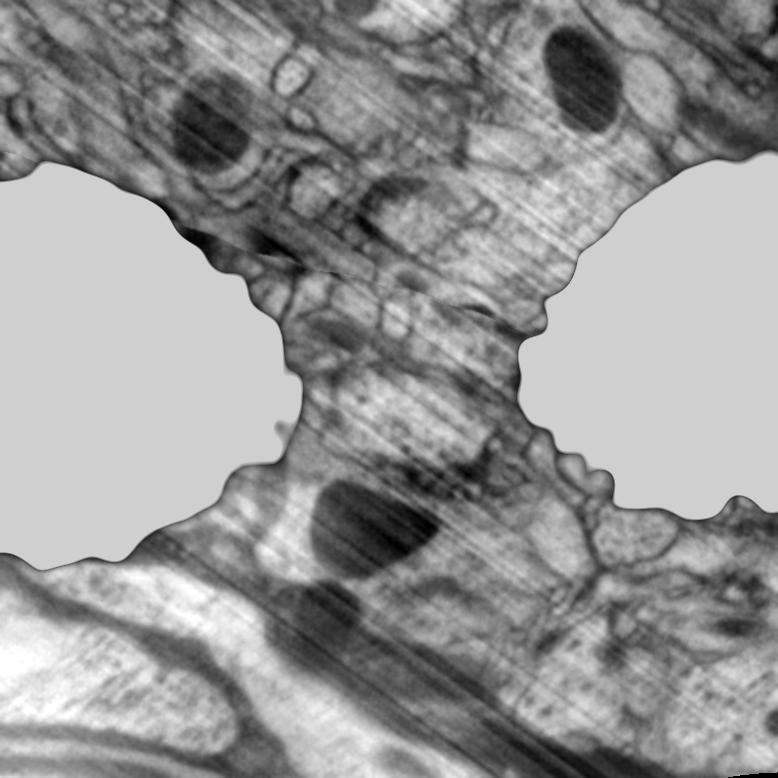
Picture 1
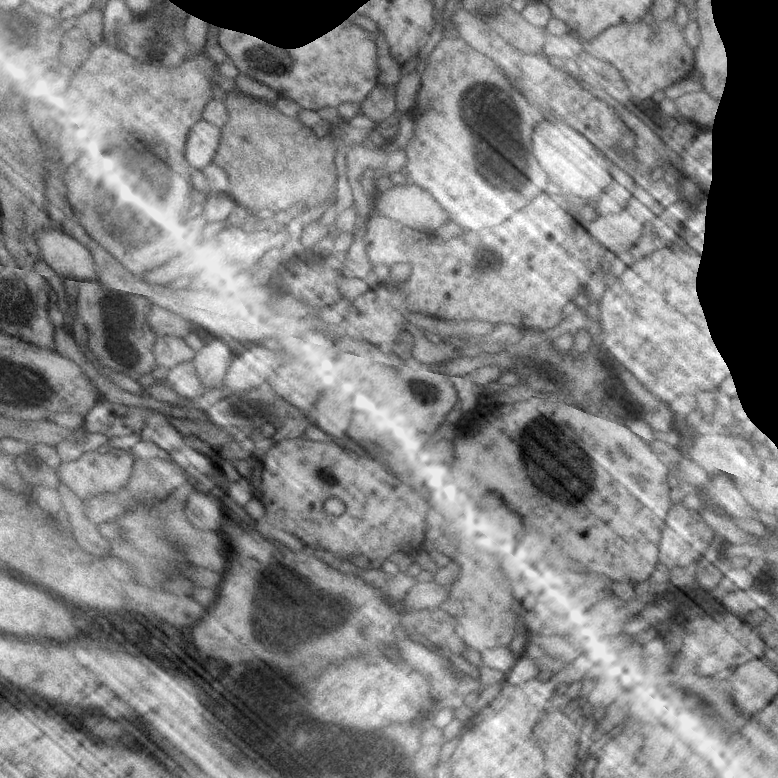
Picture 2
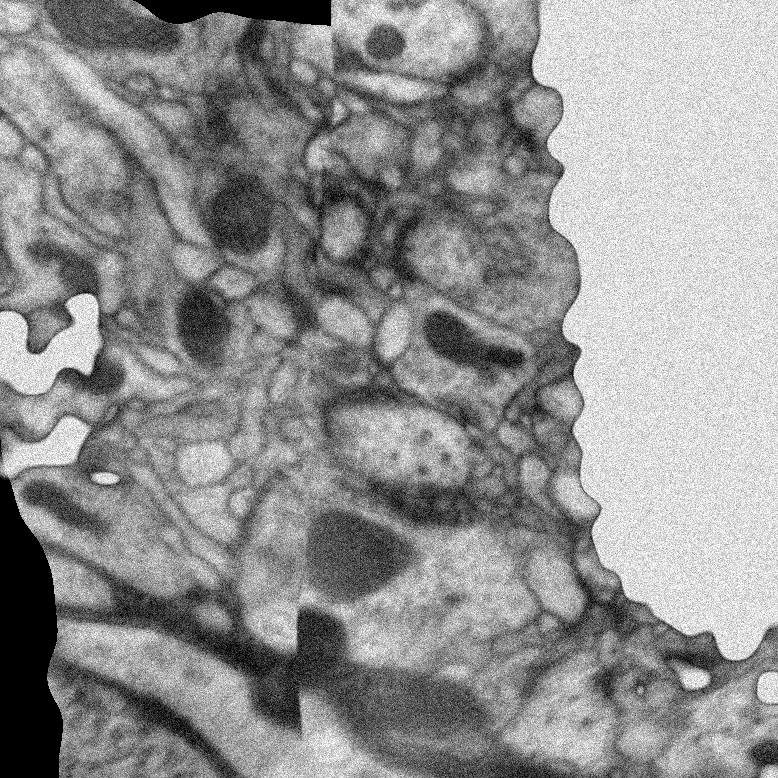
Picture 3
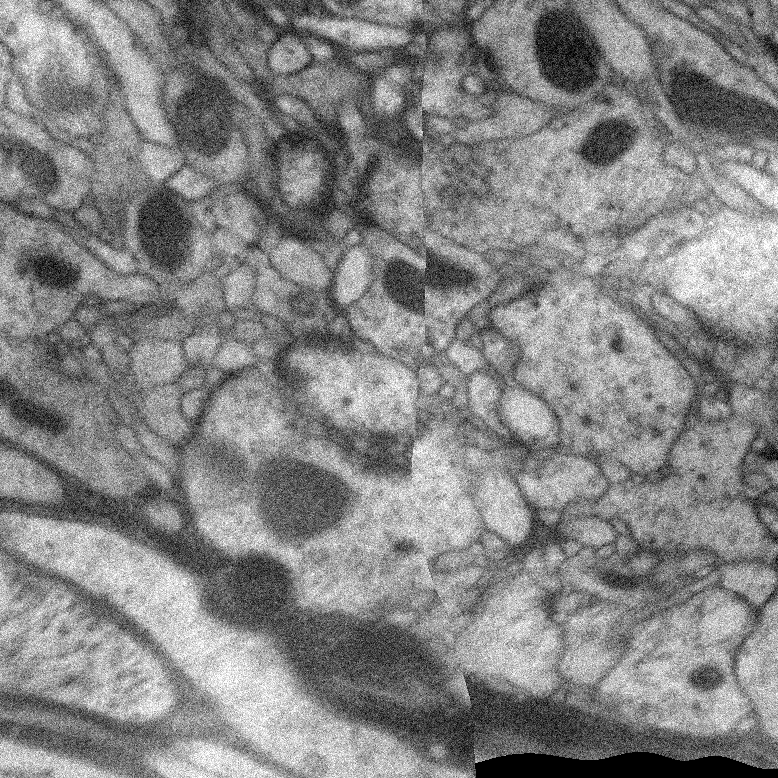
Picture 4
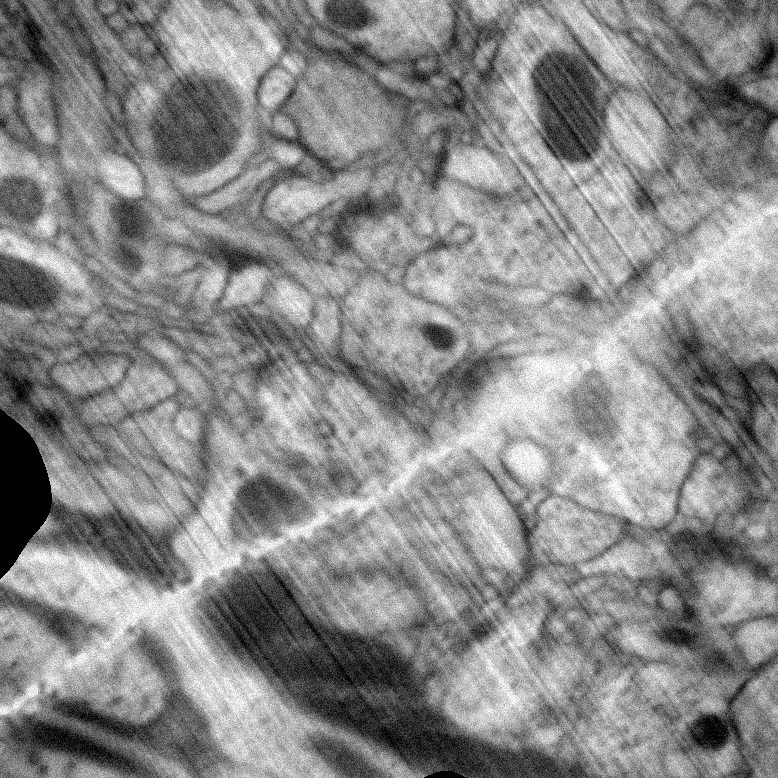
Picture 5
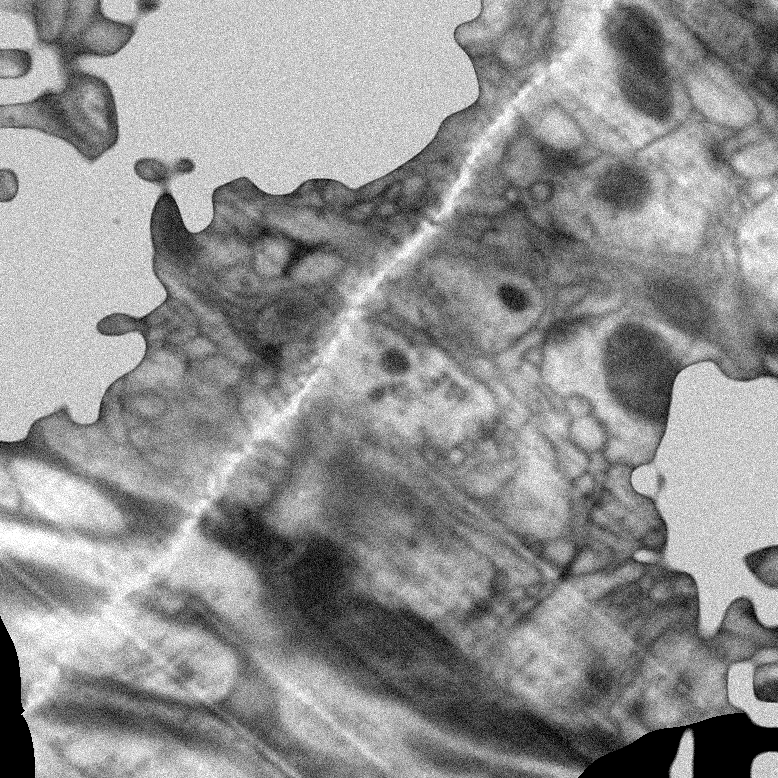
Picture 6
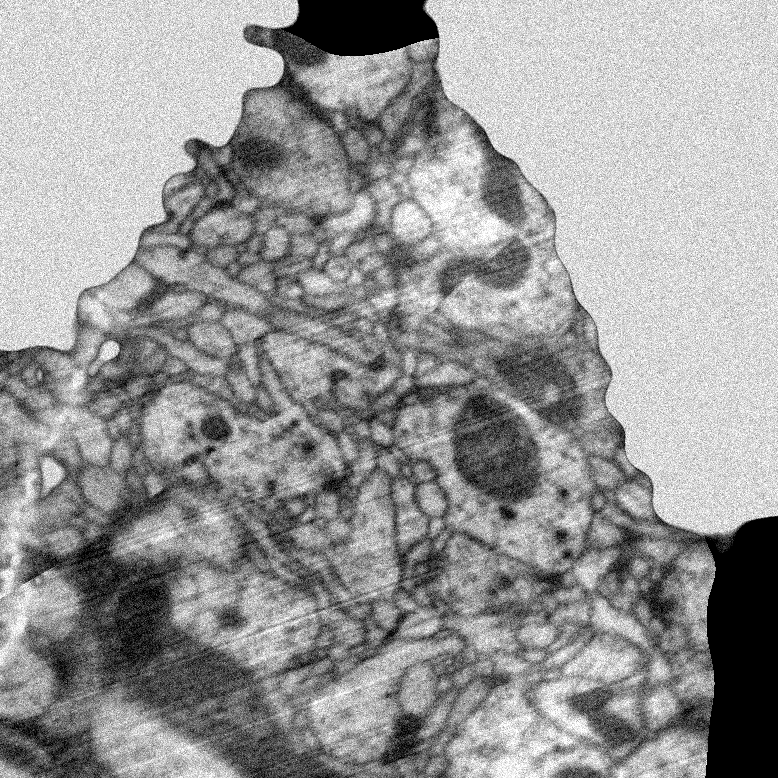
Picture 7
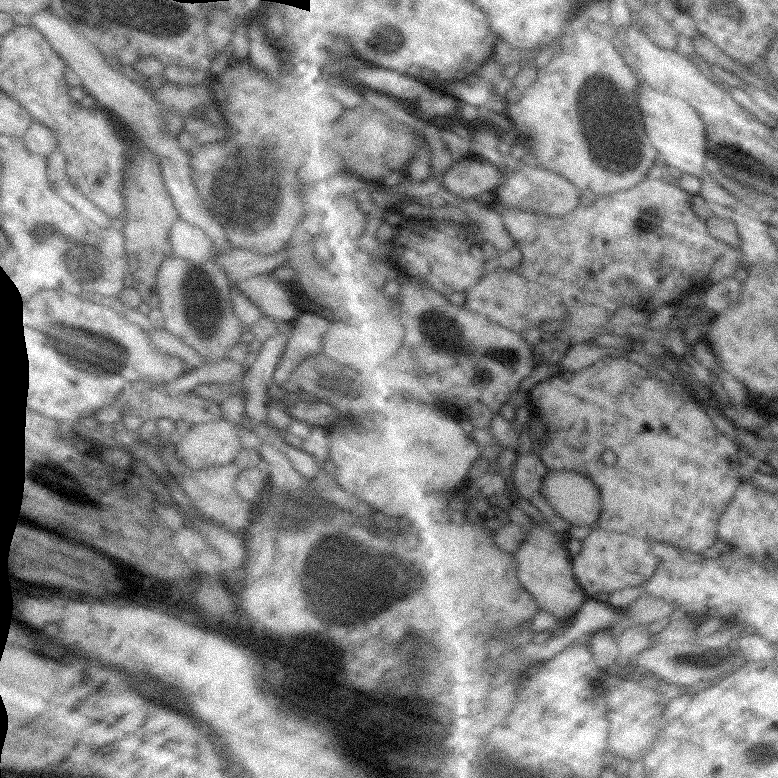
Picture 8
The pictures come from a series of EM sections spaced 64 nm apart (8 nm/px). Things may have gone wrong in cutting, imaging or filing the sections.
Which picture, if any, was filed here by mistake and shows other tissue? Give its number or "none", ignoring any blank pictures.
none

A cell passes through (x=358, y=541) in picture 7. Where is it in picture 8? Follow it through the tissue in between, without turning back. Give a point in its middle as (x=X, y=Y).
(x=544, y=565)

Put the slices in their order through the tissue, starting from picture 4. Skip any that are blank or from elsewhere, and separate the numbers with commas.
4, 3, 8, 1, 5, 2, 6, 7

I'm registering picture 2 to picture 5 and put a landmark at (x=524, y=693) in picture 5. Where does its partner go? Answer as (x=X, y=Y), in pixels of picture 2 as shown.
(x=535, y=770)

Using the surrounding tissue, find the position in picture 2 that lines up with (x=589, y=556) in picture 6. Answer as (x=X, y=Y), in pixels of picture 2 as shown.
(x=525, y=663)

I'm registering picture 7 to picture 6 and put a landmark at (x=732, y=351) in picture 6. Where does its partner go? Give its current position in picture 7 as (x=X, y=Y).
(x=585, y=437)

